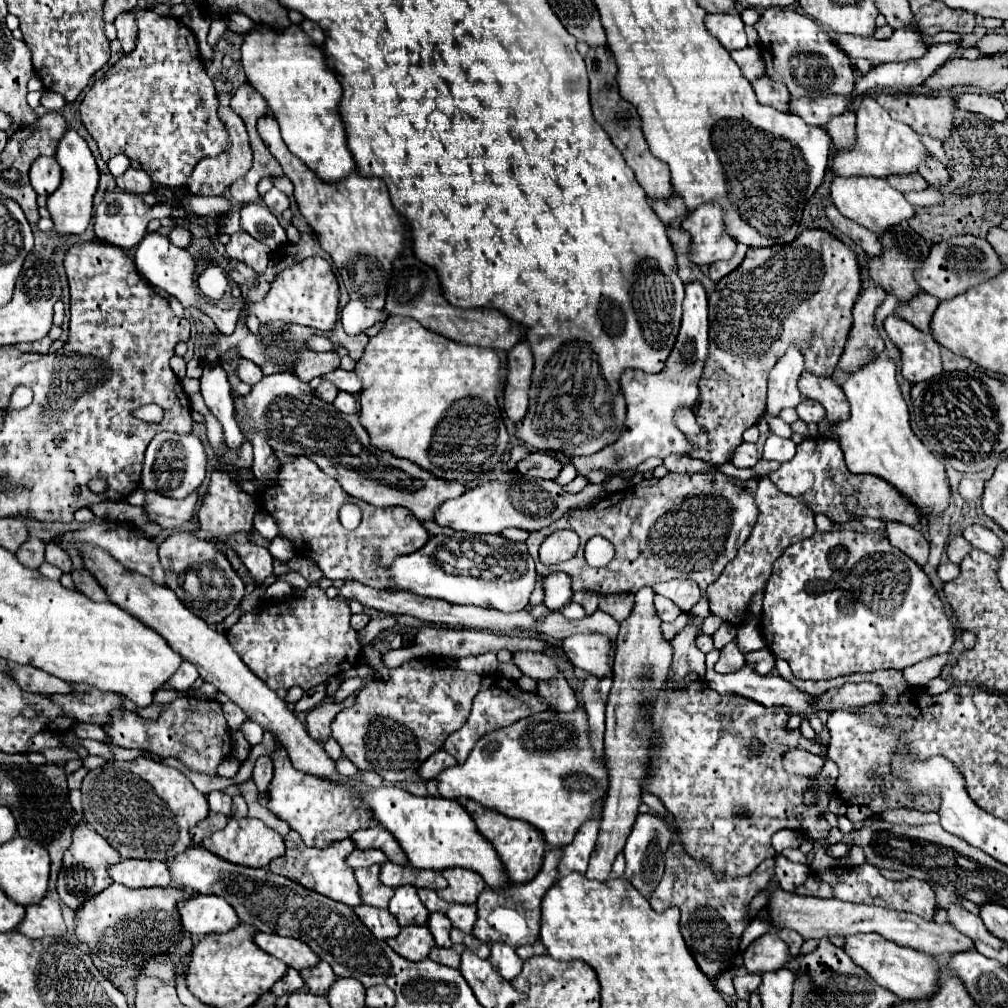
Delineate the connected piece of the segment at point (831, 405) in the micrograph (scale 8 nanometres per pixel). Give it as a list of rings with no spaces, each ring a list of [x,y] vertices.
[[[803,371],[799,379],[799,391],[803,397],[811,397],[819,401],[825,407],[827,419],[831,423],[839,423],[849,417],[849,403],[845,399],[845,393],[833,379],[817,377],[811,375],[809,371]]]

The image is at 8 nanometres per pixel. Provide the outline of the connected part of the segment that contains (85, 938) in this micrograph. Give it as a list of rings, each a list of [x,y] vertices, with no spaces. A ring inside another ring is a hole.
[[[111,883],[101,893],[87,899],[75,911],[75,937],[89,947],[93,955],[111,967],[143,965],[155,955],[165,955],[181,939],[181,919],[177,901],[189,899],[193,893],[177,887],[131,889]]]

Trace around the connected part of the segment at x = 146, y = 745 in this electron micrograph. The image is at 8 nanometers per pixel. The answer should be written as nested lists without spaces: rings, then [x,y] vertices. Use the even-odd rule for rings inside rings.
[[[179,695],[171,701],[157,721],[143,719],[127,709],[113,709],[111,721],[103,725],[111,745],[123,749],[145,749],[161,757],[175,757],[187,767],[205,775],[215,775],[219,763],[231,753],[231,737],[227,721],[217,699],[201,699],[193,695]]]

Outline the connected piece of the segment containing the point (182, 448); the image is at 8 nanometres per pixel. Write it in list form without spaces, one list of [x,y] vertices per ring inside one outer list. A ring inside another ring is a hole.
[[[159,433],[147,447],[145,465],[141,473],[141,487],[147,491],[155,491],[165,497],[183,499],[197,491],[207,473],[207,455],[203,443],[197,435],[177,435],[177,433]]]

